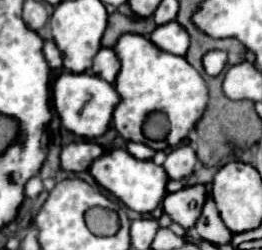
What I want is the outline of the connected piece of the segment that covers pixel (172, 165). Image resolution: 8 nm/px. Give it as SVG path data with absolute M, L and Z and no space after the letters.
M179 145L167 155L167 159L163 163L163 169L167 171L169 179L177 181L177 179L189 177L195 169L195 163L197 163L195 151L189 145Z

